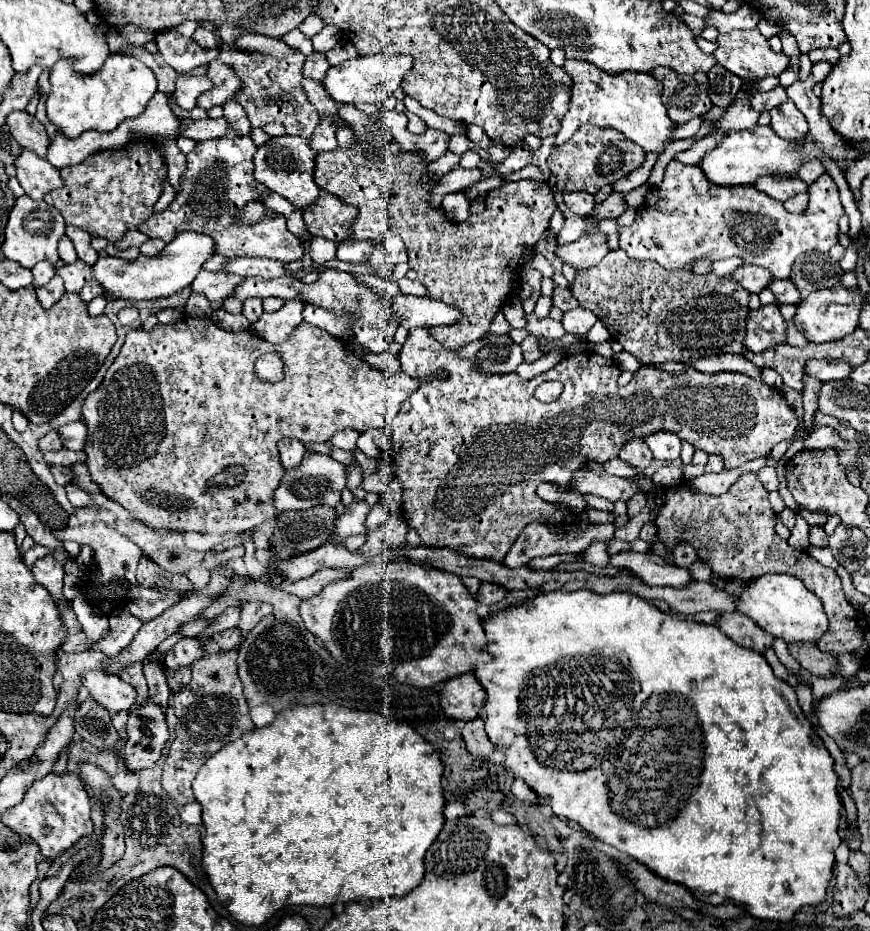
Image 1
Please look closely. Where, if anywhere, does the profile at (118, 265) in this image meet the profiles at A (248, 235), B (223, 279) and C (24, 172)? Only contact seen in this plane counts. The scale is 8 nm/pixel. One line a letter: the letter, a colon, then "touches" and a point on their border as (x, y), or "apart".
A: touches (199, 233)
B: touches (195, 277)
C: apart

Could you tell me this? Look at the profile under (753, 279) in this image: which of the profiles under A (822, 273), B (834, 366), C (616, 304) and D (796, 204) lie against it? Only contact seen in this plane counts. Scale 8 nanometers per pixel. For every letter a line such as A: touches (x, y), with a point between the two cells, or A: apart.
A: apart
B: apart
C: touches (739, 284)
D: apart

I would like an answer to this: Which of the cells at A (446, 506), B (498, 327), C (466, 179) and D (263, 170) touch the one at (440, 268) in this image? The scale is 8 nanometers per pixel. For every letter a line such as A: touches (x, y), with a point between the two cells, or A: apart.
A: touches (439, 341)
B: touches (493, 319)
C: touches (431, 196)
D: touches (313, 173)

